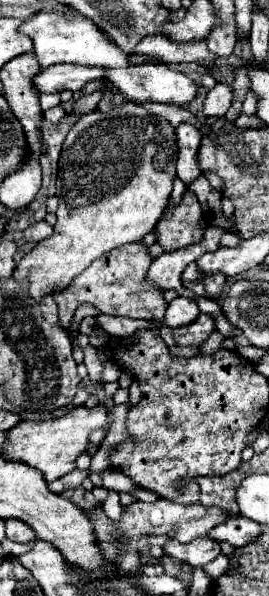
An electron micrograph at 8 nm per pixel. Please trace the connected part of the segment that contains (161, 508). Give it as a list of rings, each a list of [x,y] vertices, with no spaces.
[[[156,500],[150,504],[132,502],[122,508],[120,522],[108,520],[106,514],[98,516],[96,510],[86,512],[86,514],[90,516],[90,520],[94,520],[94,530],[98,532],[98,544],[102,544],[102,552],[104,552],[106,560],[114,560],[114,564],[118,564],[122,570],[136,570],[140,566],[138,544],[136,544],[136,538],[140,538],[140,536],[154,532],[154,534],[166,534],[170,538],[178,538],[180,542],[190,542],[194,538],[206,536],[214,526],[218,526],[230,518],[230,512],[216,508],[216,506],[206,508],[200,502],[182,506],[182,504],[174,504],[174,502],[166,502],[166,500]]]

